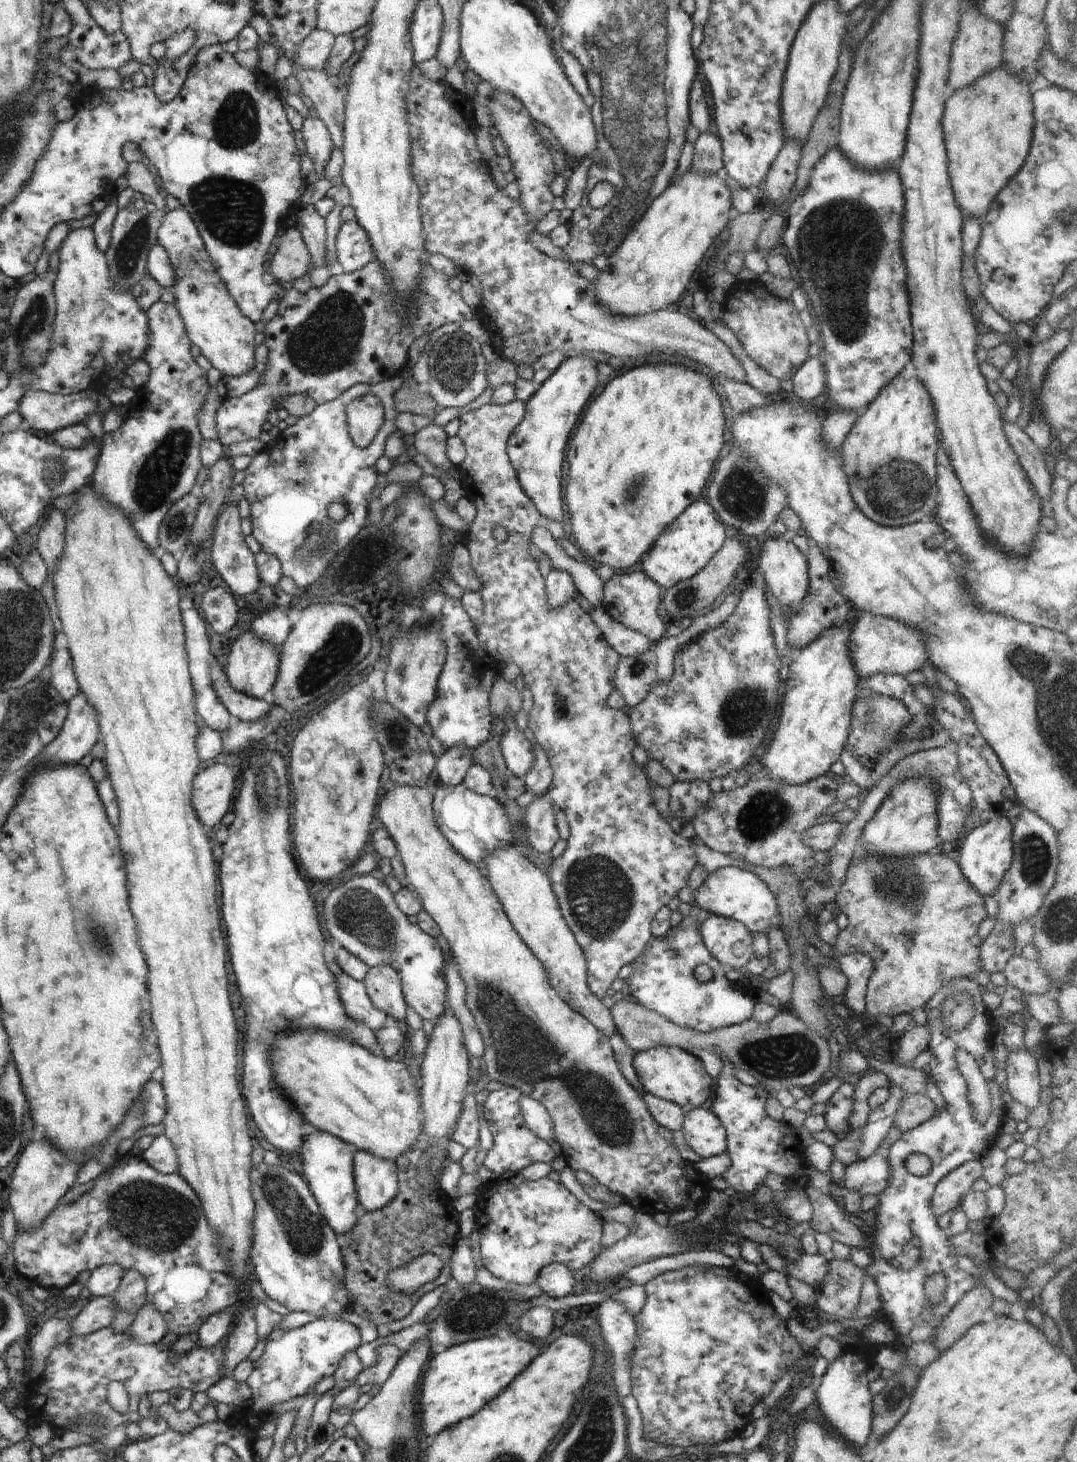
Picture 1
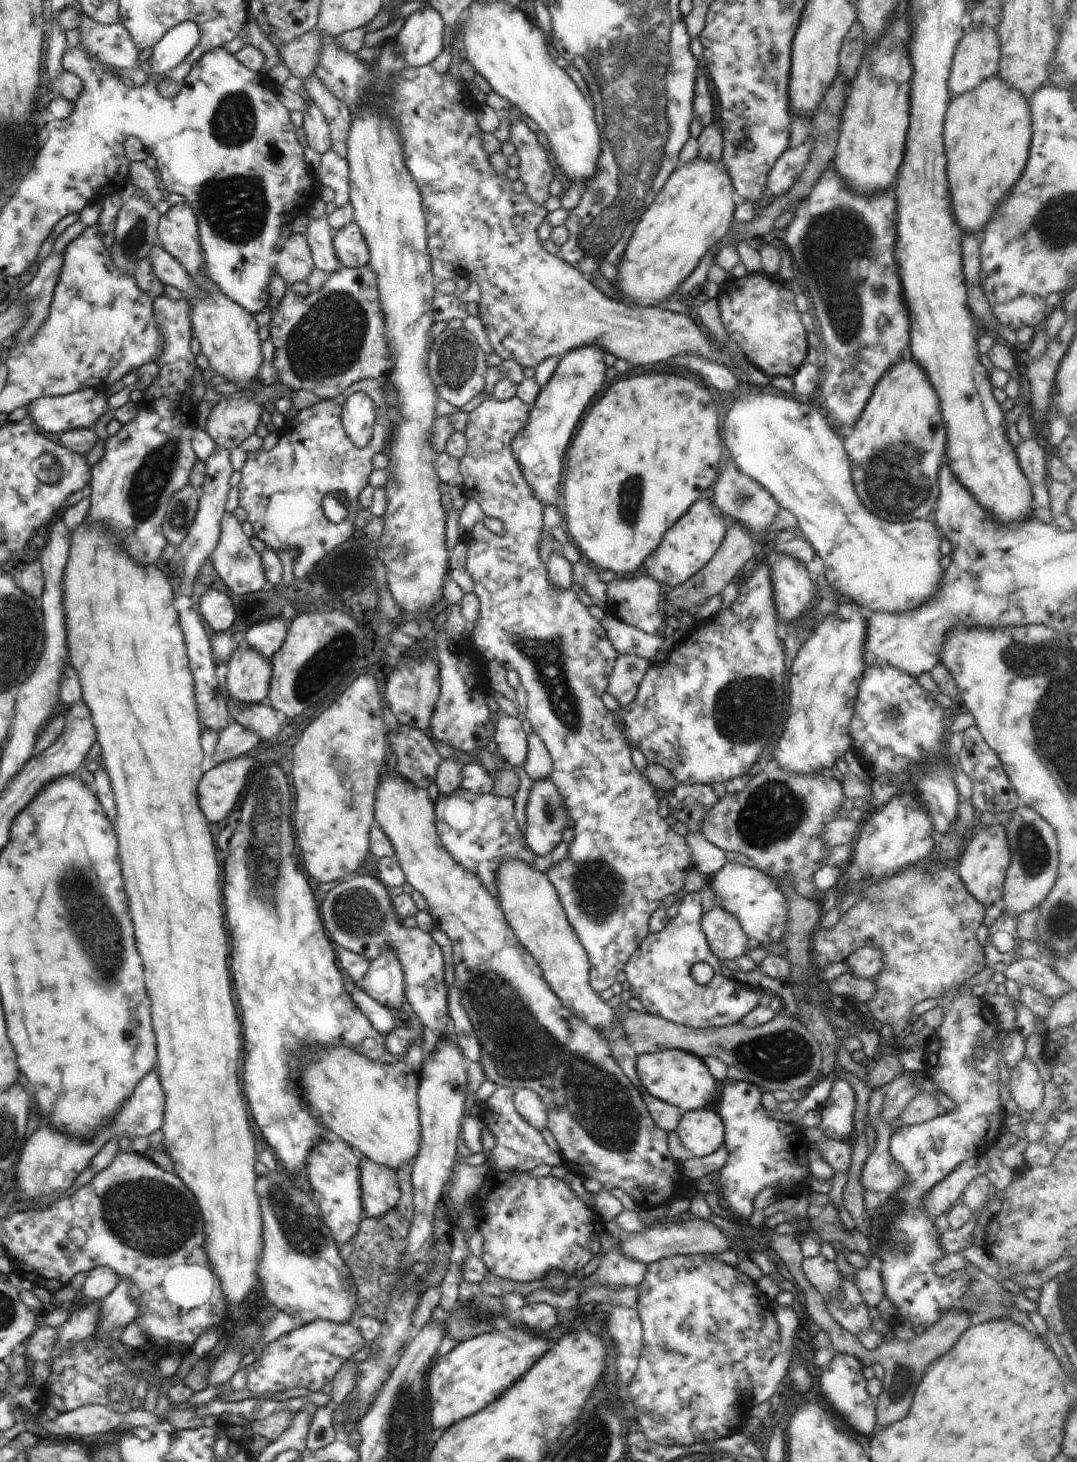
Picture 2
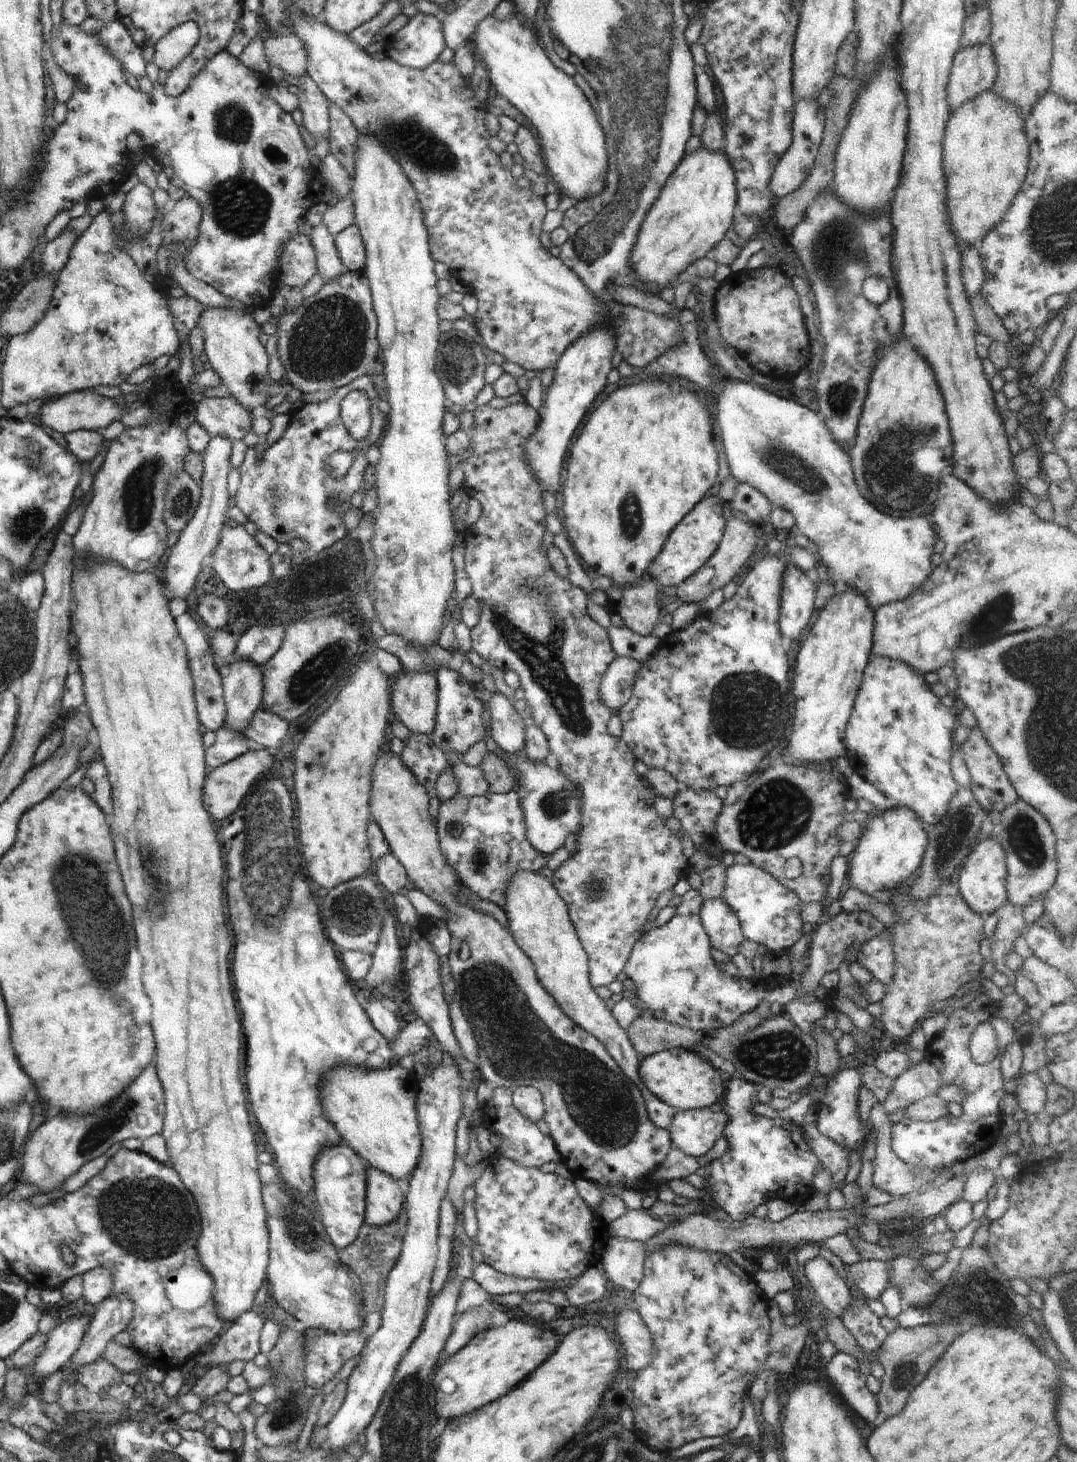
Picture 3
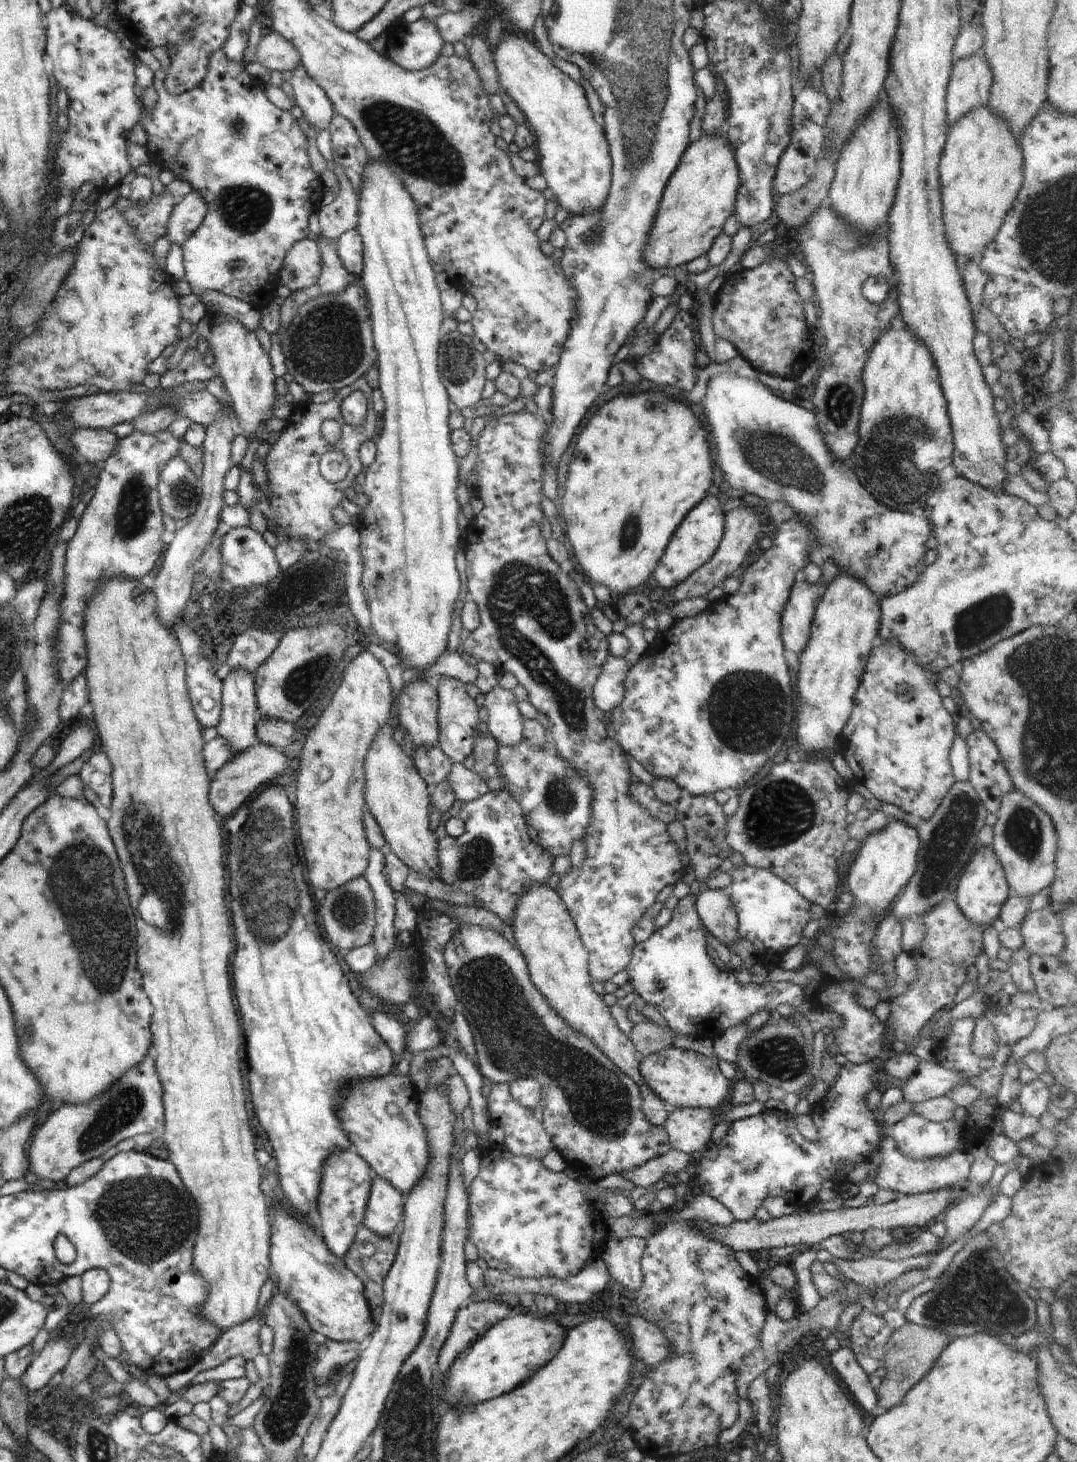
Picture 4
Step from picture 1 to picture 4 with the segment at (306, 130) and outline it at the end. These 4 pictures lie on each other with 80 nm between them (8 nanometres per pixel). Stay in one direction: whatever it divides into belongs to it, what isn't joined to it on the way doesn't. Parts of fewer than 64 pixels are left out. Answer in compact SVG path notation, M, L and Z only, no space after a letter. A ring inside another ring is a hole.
M300 65L292 71L292 90L295 104L300 106L306 122L317 131L326 130L331 123L335 110L327 94Z

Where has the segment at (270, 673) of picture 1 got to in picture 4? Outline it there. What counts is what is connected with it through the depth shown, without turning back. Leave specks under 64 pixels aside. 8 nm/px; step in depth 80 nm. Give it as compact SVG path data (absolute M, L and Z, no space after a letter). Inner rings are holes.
M235 668L223 680L221 719L216 730L224 737L236 754L246 750L258 742L255 729L256 721L261 717L256 698L256 687L253 674L245 668Z

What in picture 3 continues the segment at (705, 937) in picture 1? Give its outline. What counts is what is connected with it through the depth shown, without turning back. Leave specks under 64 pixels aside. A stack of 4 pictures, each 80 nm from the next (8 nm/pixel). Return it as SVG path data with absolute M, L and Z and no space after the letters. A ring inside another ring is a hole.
M721 899L702 900L699 910L702 926L711 942L712 950L720 950L733 957L745 939L736 913Z

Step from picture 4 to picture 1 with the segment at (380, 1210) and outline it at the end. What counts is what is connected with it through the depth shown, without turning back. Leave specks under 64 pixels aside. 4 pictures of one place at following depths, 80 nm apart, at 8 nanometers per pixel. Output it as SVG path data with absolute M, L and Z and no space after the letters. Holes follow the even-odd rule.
M357 1149L354 1156L356 1193L363 1212L376 1212L386 1208L398 1196L397 1167L393 1160L380 1160L364 1150Z

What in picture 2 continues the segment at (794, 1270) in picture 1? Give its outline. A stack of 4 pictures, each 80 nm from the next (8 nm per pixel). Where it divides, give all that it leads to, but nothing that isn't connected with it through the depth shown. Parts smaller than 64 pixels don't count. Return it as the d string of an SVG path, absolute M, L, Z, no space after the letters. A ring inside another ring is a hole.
M824 1255L804 1258L803 1271L824 1300L829 1299L839 1289L842 1276L836 1263L827 1260Z

